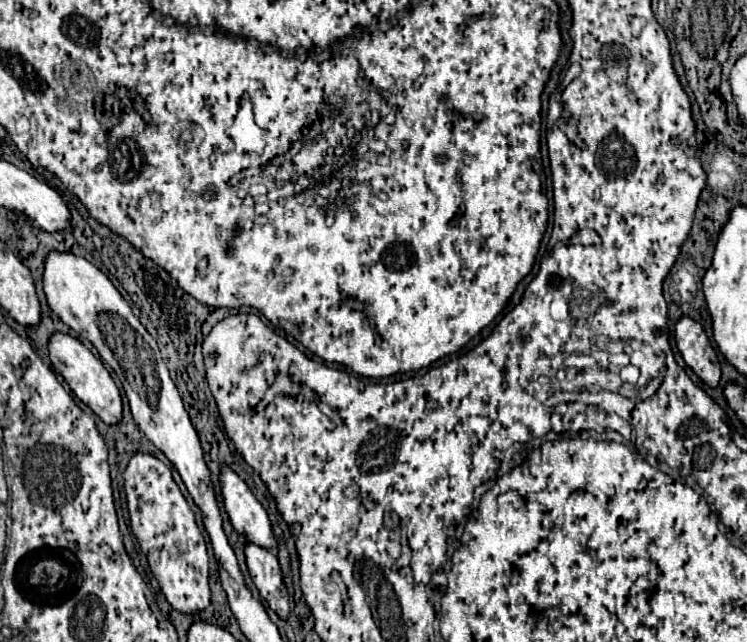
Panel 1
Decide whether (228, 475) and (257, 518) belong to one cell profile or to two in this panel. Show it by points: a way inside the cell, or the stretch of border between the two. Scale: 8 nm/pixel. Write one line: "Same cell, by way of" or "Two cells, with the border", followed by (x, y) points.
Same cell, by way of (238, 501), (259, 512)

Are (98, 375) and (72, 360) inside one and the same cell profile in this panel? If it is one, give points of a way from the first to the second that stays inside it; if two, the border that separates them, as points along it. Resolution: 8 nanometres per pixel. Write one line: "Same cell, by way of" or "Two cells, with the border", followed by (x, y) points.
Same cell, by way of (86, 368)

